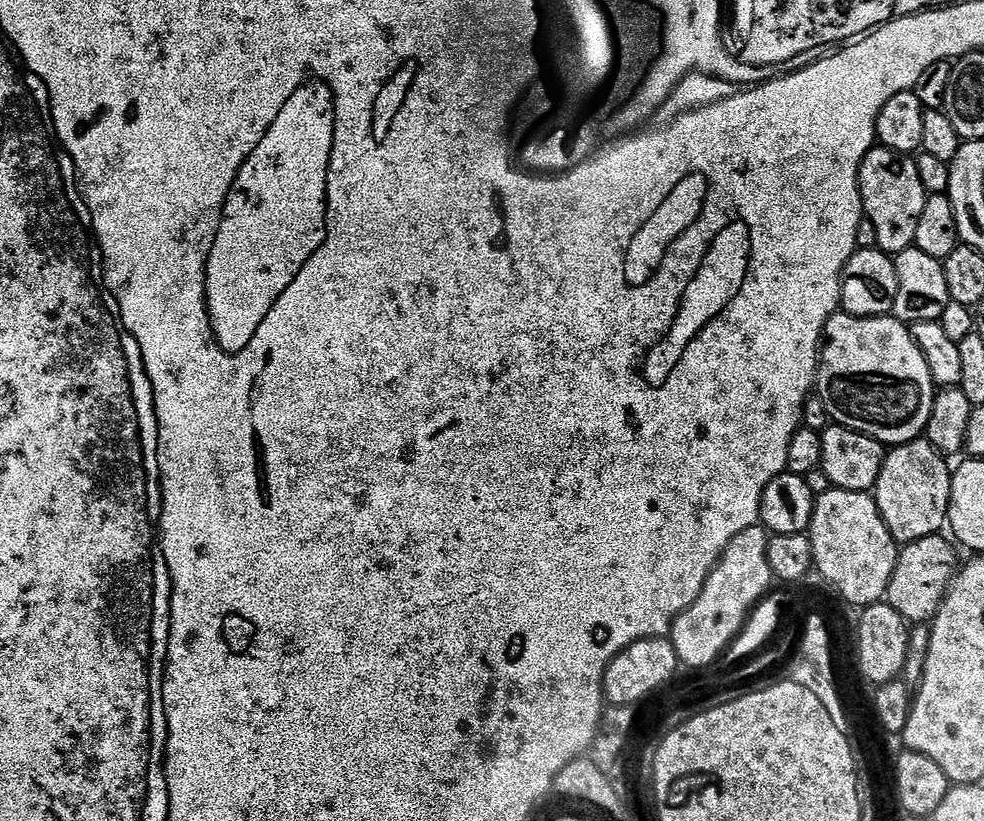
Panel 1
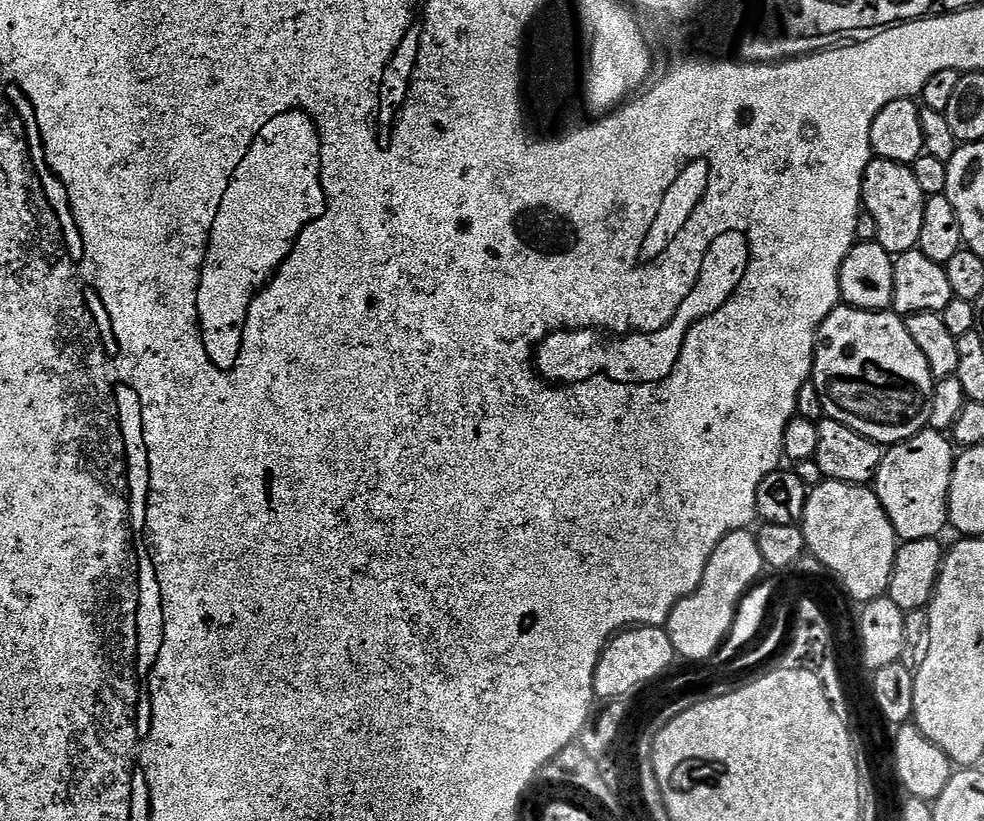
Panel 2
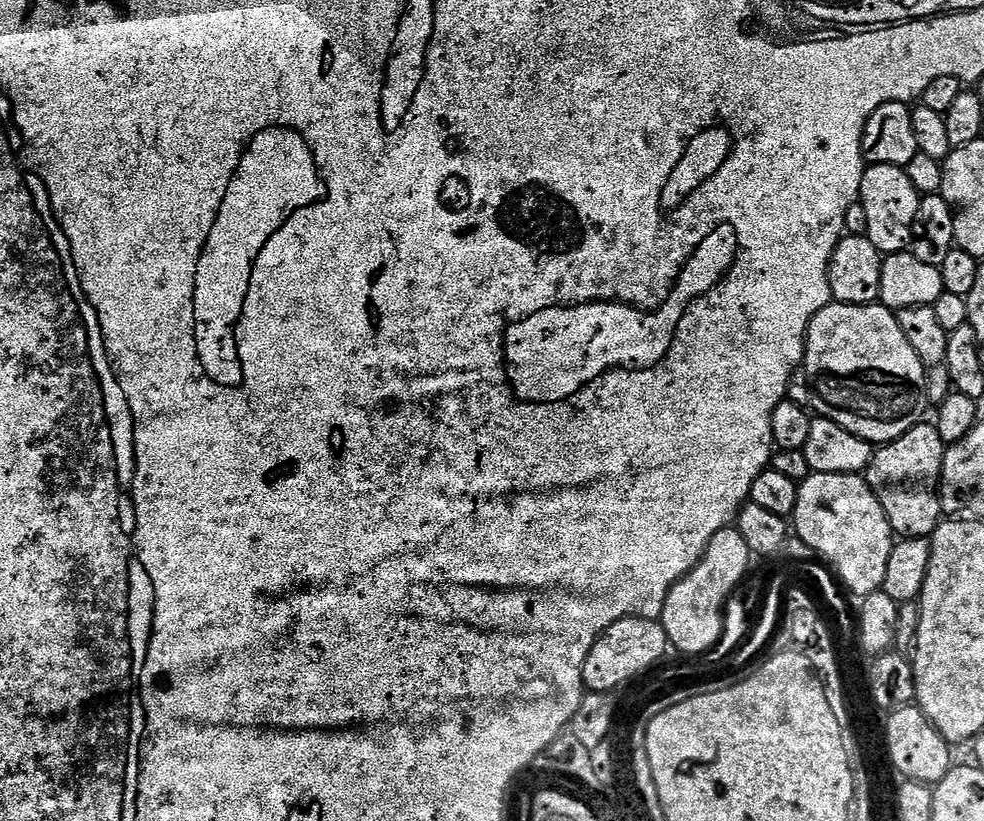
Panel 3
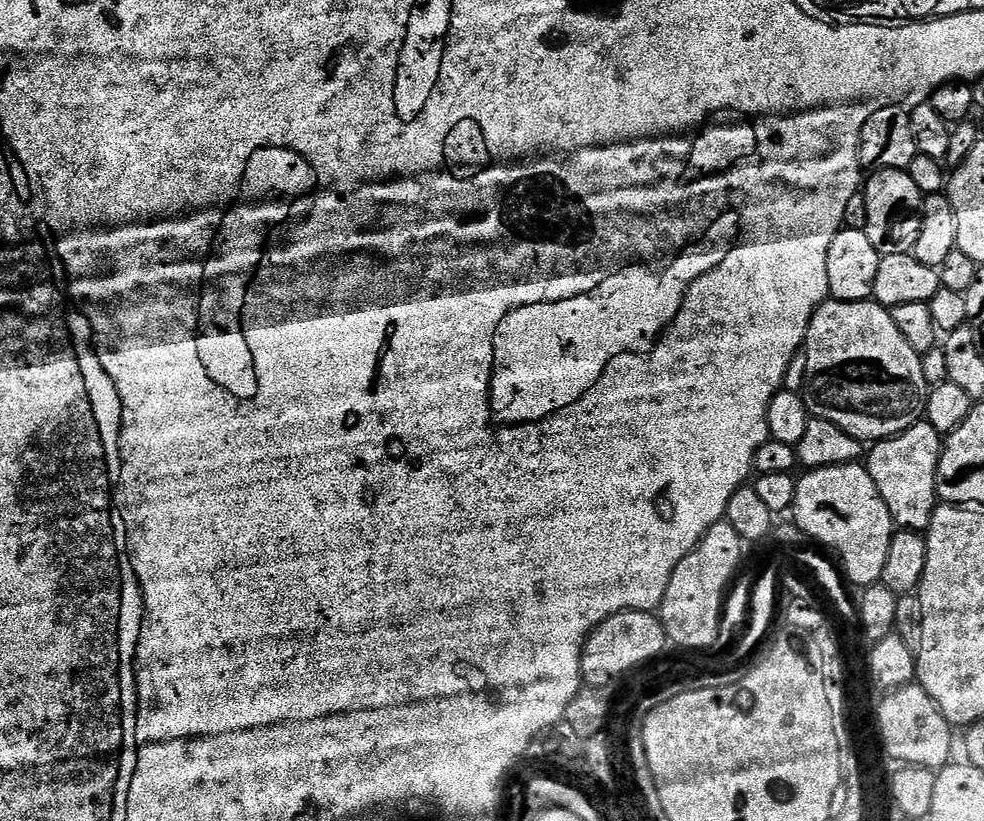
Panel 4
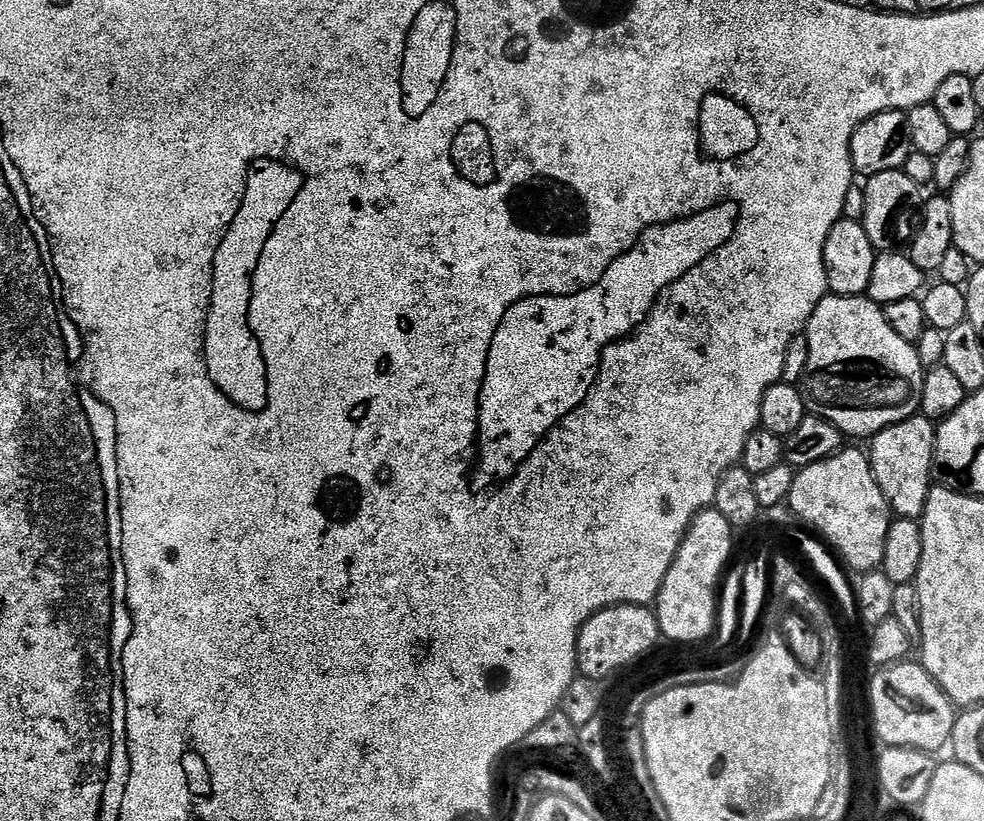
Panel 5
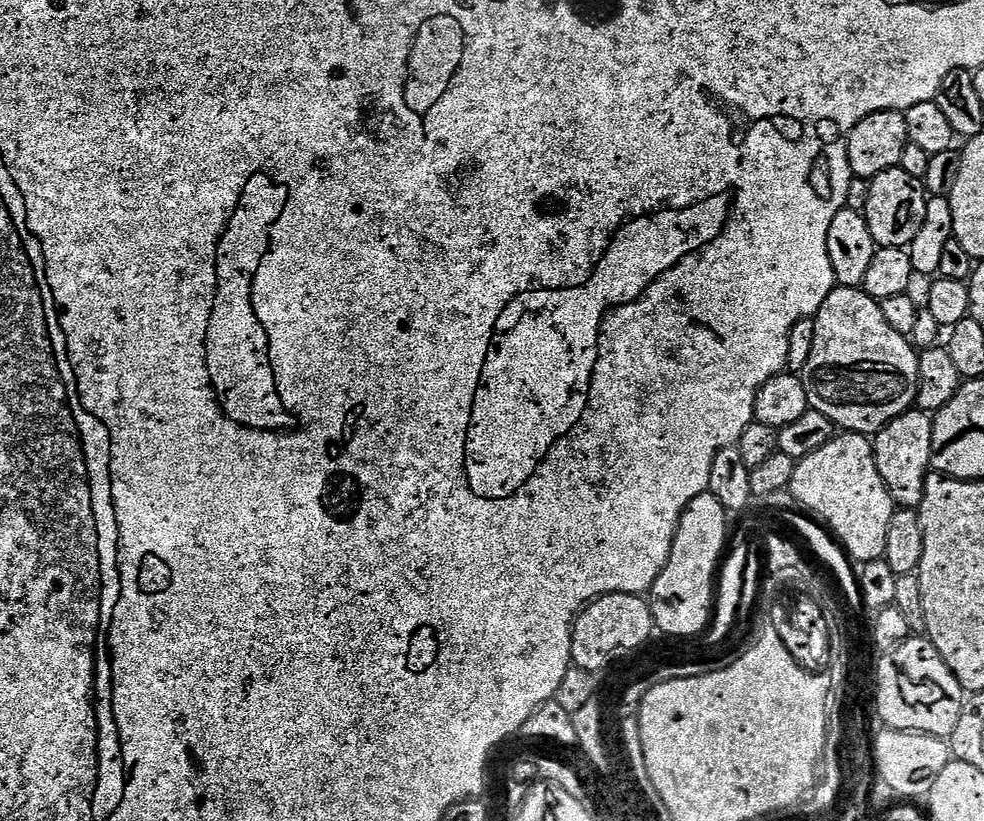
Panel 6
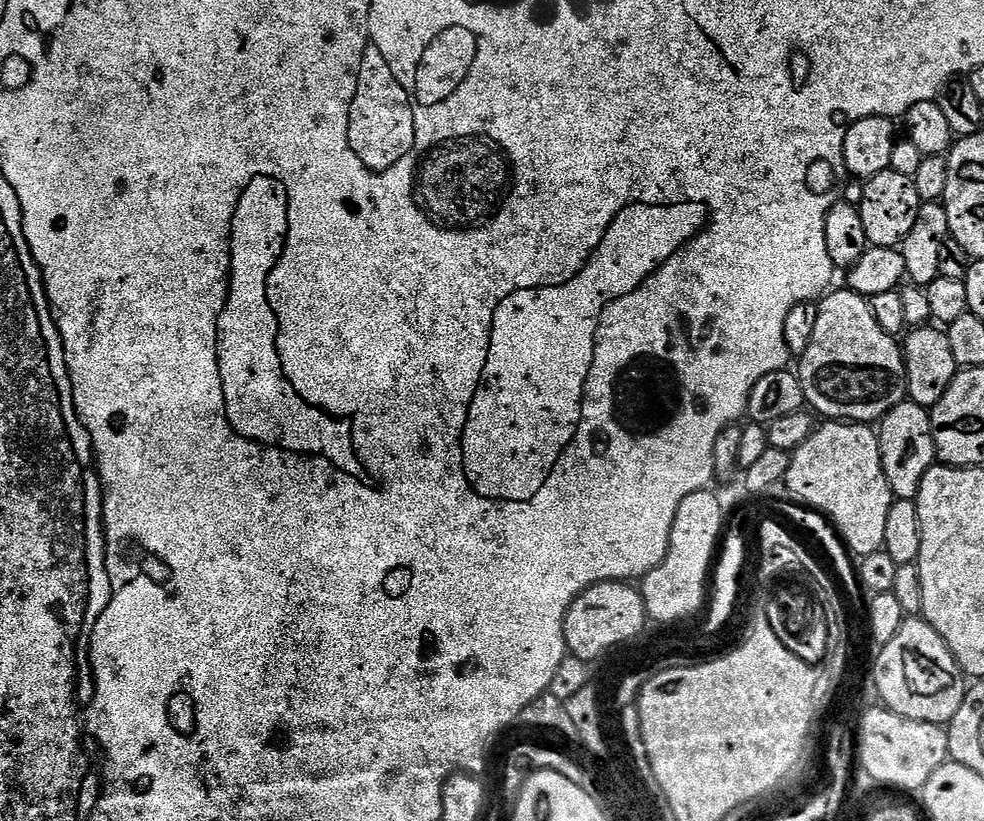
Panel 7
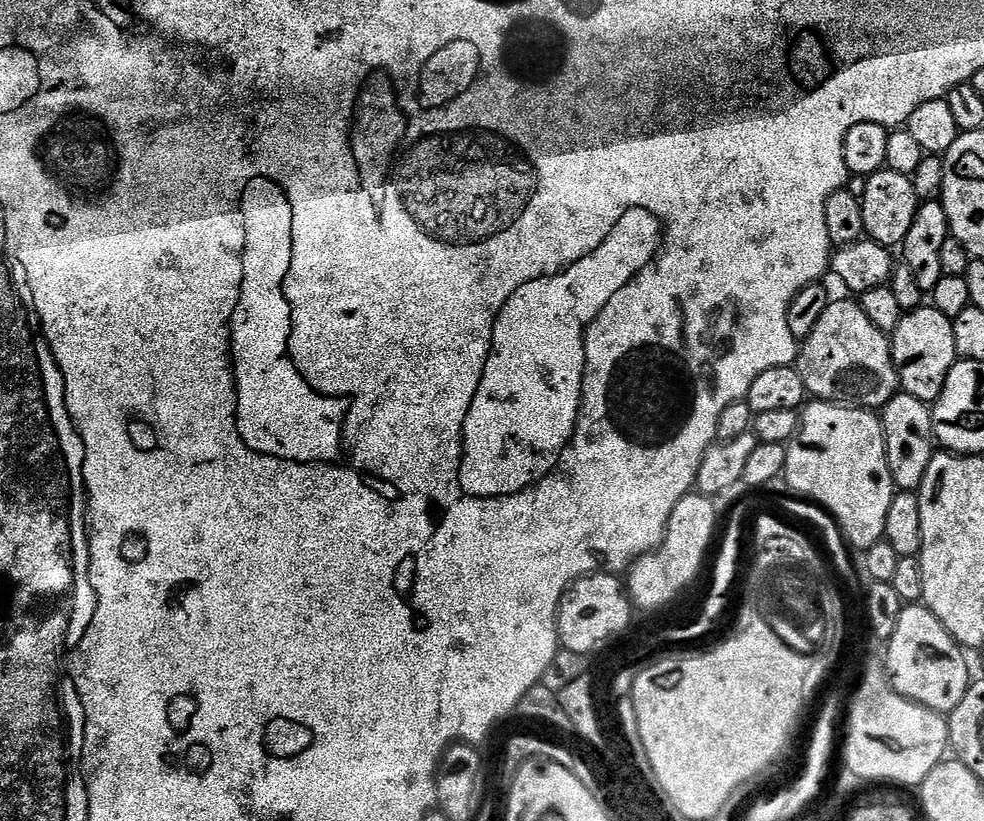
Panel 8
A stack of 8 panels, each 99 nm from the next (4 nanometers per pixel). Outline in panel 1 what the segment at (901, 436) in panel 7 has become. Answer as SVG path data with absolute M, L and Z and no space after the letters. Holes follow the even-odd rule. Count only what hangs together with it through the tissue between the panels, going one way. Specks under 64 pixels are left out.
M927 438L895 445L885 455L882 474L878 474L874 489L874 499L897 545L903 546L937 535L945 527L953 469L950 464L948 468L944 460L947 460L945 453L939 452Z

